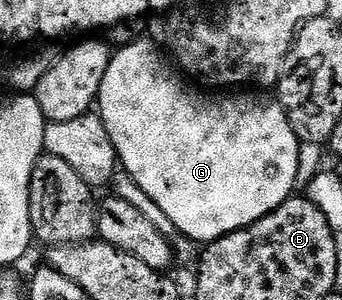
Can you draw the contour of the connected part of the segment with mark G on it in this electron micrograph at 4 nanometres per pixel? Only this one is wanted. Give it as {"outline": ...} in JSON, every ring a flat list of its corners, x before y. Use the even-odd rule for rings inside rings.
{"outline":[[132,41,125,49,116,49,112,55,110,67,106,67,106,79,102,79,102,87,98,98,98,116,104,122,106,131,116,148,116,155,123,172,129,173,133,179,162,207,162,211,172,220,173,226,181,229,188,237,193,237,196,241,211,243,224,237,228,233,233,233,239,229,245,229,248,225,253,225,255,221,273,213,282,202,293,196,296,189,296,176,298,175,298,155,302,144,290,119,288,112,284,110,283,104,272,97,263,97,260,91,220,91,215,97,212,93,199,93,196,89,191,89,184,80,185,74,170,60,169,54,163,48,159,49,152,41]]}

